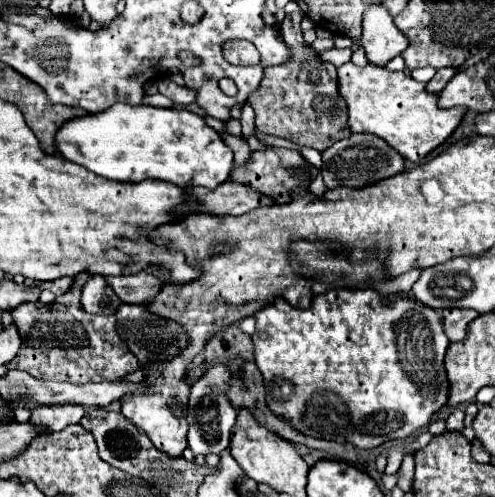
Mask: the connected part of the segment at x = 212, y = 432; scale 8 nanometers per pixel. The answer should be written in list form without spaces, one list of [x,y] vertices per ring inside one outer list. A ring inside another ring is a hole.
[[[223,365],[211,367],[199,381],[191,385],[191,399],[189,399],[189,411],[187,411],[187,421],[189,421],[189,449],[195,455],[209,455],[209,453],[221,453],[223,449],[229,447],[231,441],[231,427],[235,425],[237,411],[233,411],[231,403],[225,397],[225,391],[229,389],[229,371]]]

